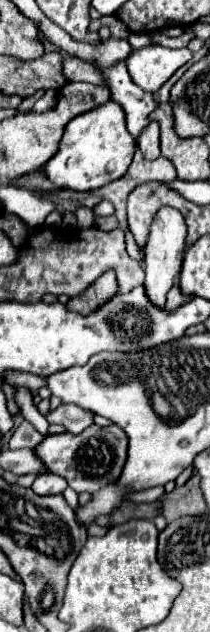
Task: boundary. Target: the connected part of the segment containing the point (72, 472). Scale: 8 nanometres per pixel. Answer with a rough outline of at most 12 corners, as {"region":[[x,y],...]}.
{"region":[[115,424],[45,436],[47,472],[77,494],[119,480],[127,434]]}

